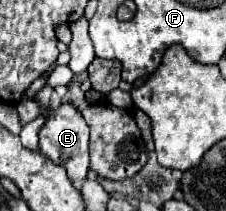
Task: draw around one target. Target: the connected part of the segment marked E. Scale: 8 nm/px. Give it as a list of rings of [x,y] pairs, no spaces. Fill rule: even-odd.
[[[69,100],[63,102],[57,108],[57,112],[51,118],[47,118],[45,126],[39,132],[39,148],[55,164],[63,166],[73,182],[85,180],[85,176],[89,172],[89,126],[83,120],[81,112],[73,106],[73,102],[69,102]]]

